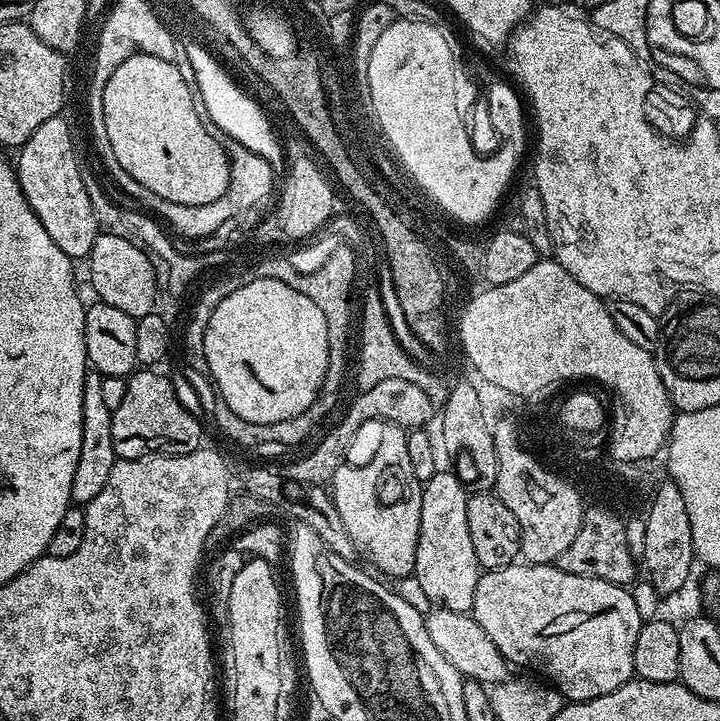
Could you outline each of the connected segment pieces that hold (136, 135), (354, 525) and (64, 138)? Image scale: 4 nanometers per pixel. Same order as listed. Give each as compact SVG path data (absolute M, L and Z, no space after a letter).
M140 52L126 58L106 82L104 116L106 135L119 165L130 178L134 178L134 182L142 182L146 190L154 190L158 198L166 198L166 202L182 202L182 206L202 206L226 194L227 154L198 118L190 89L172 62Z
M385 423L381 428L384 429L380 432L380 445L376 453L365 464L341 464L331 478L330 491L346 530L350 530L357 553L365 556L377 573L385 572L380 573L385 577L411 577L416 571L424 490L422 482L410 467L405 429L393 423Z
M63 115L50 118L50 122L42 122L34 134L30 134L27 142L20 145L18 155L14 160L16 177L28 205L34 210L38 222L46 226L46 234L54 241L54 246L62 250L62 254L72 257L73 261L80 262L92 253L96 237L101 235L102 228L94 214L94 206L90 206L90 194L86 194L86 182L82 182L82 165L76 157L76 144L72 141L72 128L64 121Z

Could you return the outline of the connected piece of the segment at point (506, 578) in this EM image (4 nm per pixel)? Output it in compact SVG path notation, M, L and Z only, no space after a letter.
M517 562L508 565L507 568L493 568L481 575L478 586L474 590L474 602L470 614L478 622L478 626L482 626L482 630L486 630L486 634L490 634L490 642L494 642L494 646L498 646L498 650L504 655L504 659L508 661L509 665L521 664L524 668L533 668L534 671L541 672L545 676L543 679L559 691L565 701L593 700L602 694L610 694L614 690L618 690L634 676L632 671L634 642L638 642L638 630L642 623L642 615L640 616L640 608L636 605L635 598L628 591L629 589L625 585L606 582L602 578L582 578L578 574L566 574L559 566L552 564Z

